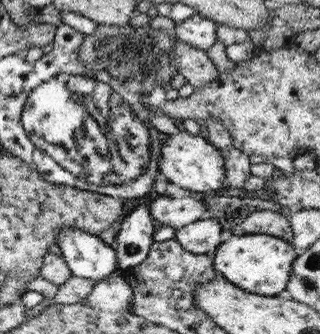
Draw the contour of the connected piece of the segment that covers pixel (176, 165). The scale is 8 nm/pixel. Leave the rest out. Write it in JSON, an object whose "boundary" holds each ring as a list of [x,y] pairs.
{"boundary":[[[182,128],[172,134],[161,136],[161,147],[158,156],[159,174],[171,183],[188,189],[192,194],[206,190],[220,190],[224,187],[225,171],[223,160],[217,149],[200,135],[192,135]]]}

